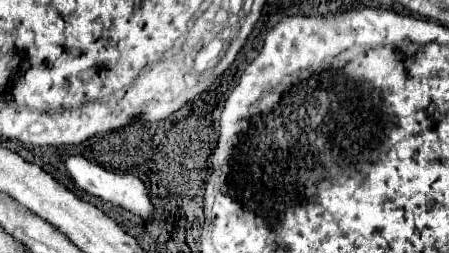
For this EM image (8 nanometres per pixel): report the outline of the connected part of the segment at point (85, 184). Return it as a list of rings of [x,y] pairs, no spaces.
[[[64,156],[64,166],[82,190],[126,210],[132,210],[144,220],[152,216],[152,202],[144,184],[136,176],[112,174],[82,156]]]

